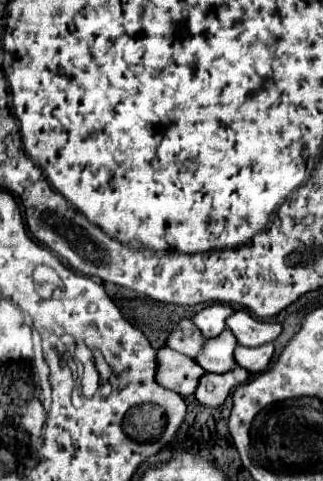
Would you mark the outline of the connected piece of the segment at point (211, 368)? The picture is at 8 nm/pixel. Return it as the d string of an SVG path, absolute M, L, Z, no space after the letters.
M224 330L216 338L206 338L202 344L200 354L194 358L206 372L228 372L234 368L234 348L236 348L234 334L230 330Z

